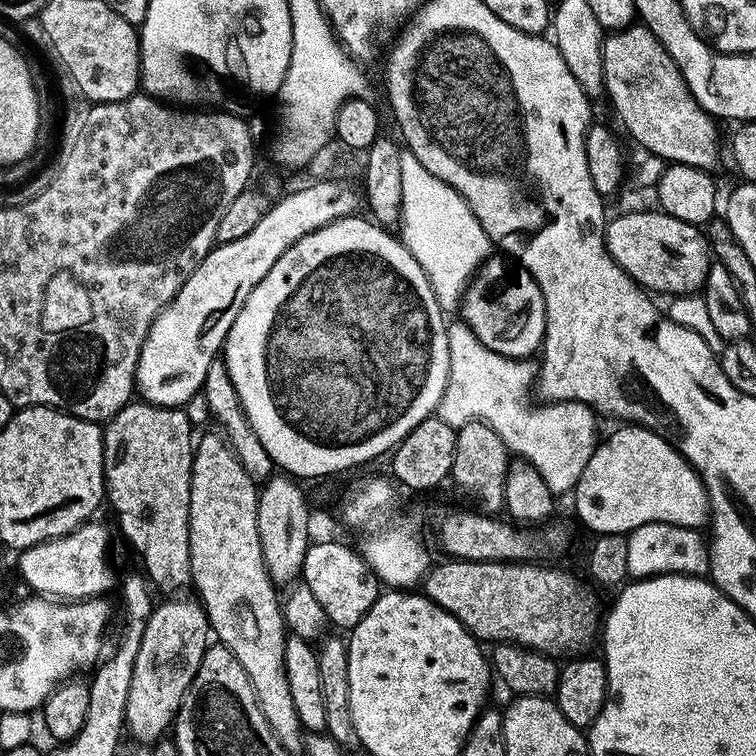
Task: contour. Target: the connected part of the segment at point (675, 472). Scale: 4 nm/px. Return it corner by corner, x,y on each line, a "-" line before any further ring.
635,422
625,423
596,445
590,462
582,470
574,489
576,514
592,534
630,533
643,524
673,524
679,528
700,530
709,523
708,492
696,469
676,447
658,432

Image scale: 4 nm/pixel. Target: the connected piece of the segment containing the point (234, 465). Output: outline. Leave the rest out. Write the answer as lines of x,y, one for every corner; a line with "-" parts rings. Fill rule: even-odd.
208,432
197,439
192,458
192,481
190,482
190,510
188,511
188,533
190,534
191,587
197,588
198,599
208,615
208,623
215,639
229,648
242,662
242,670
250,678
250,686
258,698
258,706
270,722
270,730
278,742
290,754
302,748
302,725
298,710
294,708
294,697
290,695
290,682
284,669
284,646
286,629
282,600
277,585
273,584
262,554
262,542
258,534
258,484
250,478
239,461
228,440
221,433

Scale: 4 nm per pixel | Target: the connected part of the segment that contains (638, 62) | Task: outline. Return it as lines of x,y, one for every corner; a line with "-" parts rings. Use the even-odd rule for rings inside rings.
633,22
626,28
612,30
605,35
602,46
602,70
604,71
604,91
606,100
612,103
620,124
645,148
645,153
657,156
664,162
689,164
704,168
704,107
690,94
674,58
662,42
645,28
643,23

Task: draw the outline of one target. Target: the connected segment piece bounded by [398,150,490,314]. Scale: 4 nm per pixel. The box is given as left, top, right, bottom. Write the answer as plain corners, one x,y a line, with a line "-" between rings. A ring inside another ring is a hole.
401,151
400,161
402,162
402,204
398,225
399,239
404,241
410,254
414,254
418,266
422,266
422,270
428,275
440,311
451,314
455,308
457,311
461,307
464,290
468,286
470,277
489,255
490,238
482,230
480,219
472,213
466,201
449,184
434,178
430,170
426,170
426,166
422,166
418,158
414,158
412,152

